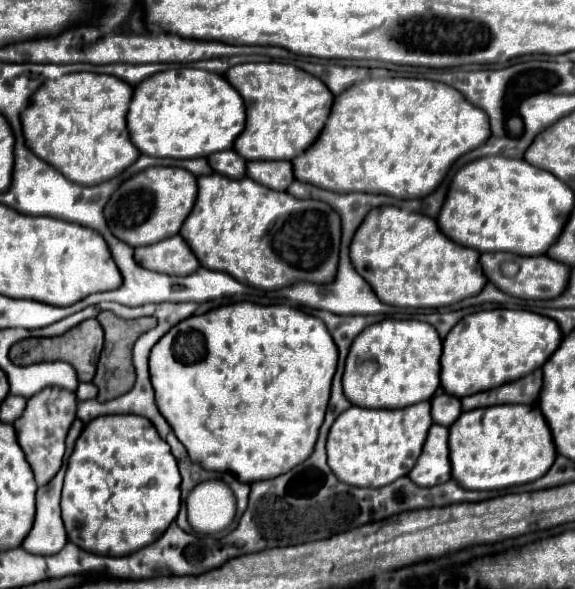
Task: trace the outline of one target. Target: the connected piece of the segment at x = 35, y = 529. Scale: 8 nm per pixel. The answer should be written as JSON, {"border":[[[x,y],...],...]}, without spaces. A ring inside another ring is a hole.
{"border":[[[63,469],[45,487],[37,489],[37,515],[29,535],[23,539],[23,547],[37,555],[53,555],[67,543],[67,533],[61,519],[59,499],[63,485]]]}

